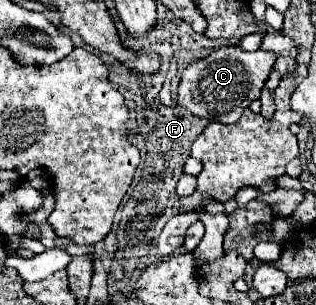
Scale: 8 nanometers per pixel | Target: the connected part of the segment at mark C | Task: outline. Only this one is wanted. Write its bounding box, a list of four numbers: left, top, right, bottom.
[179,47,277,123]

